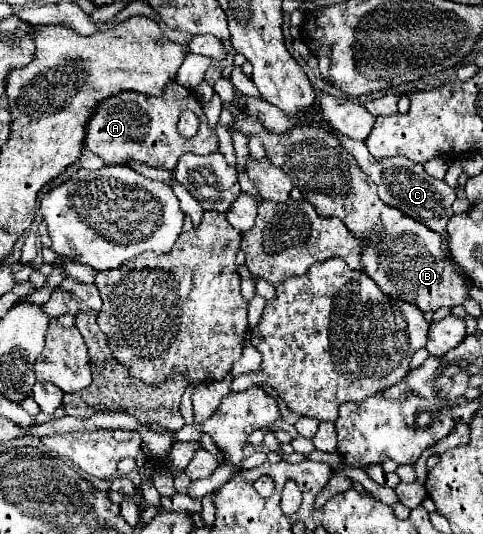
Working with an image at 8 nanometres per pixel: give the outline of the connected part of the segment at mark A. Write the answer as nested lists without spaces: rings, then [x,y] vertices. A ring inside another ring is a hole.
[[[172,80],[166,92],[158,98],[142,96],[138,92],[122,92],[122,96],[110,96],[110,100],[104,100],[98,106],[98,112],[94,112],[94,118],[90,118],[84,148],[98,154],[106,166],[130,164],[134,160],[134,162],[142,162],[154,168],[174,170],[178,158],[186,152],[192,152],[192,154],[216,152],[218,136],[214,136],[214,130],[208,126],[206,114],[196,94],[180,86],[176,80]],[[188,108],[200,118],[200,130],[190,140],[182,138],[176,132],[176,122],[178,122],[180,112]]]

